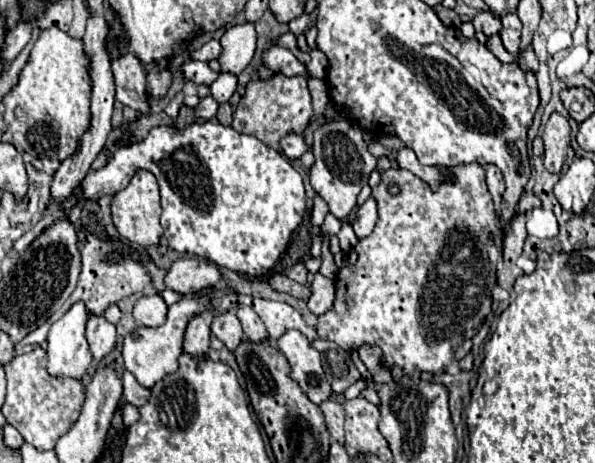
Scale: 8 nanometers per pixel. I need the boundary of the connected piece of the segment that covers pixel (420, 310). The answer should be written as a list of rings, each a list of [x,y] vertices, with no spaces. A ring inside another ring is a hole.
[[[462,164],[462,166],[454,166],[450,168],[450,184],[442,184],[438,188],[438,192],[430,192],[428,184],[424,184],[424,180],[420,180],[418,176],[410,174],[408,170],[396,170],[390,168],[386,172],[382,172],[382,182],[372,190],[372,196],[376,196],[378,200],[378,222],[372,230],[370,236],[362,238],[352,252],[348,254],[348,264],[346,268],[340,268],[338,278],[336,278],[336,298],[334,304],[328,312],[318,316],[318,336],[324,340],[332,340],[336,342],[340,348],[344,348],[346,352],[358,350],[362,344],[370,344],[370,346],[378,346],[382,350],[382,366],[386,366],[388,370],[392,370],[394,366],[400,366],[404,374],[412,374],[414,370],[418,372],[430,372],[430,374],[442,374],[446,370],[446,366],[454,360],[454,352],[456,348],[466,340],[478,334],[484,318],[490,314],[490,292],[496,284],[496,264],[500,260],[500,250],[492,244],[490,234],[498,230],[498,218],[496,218],[496,210],[492,204],[492,196],[486,188],[486,180],[484,180],[484,168],[480,164]],[[390,186],[398,186],[398,194],[390,194],[388,188]]]

